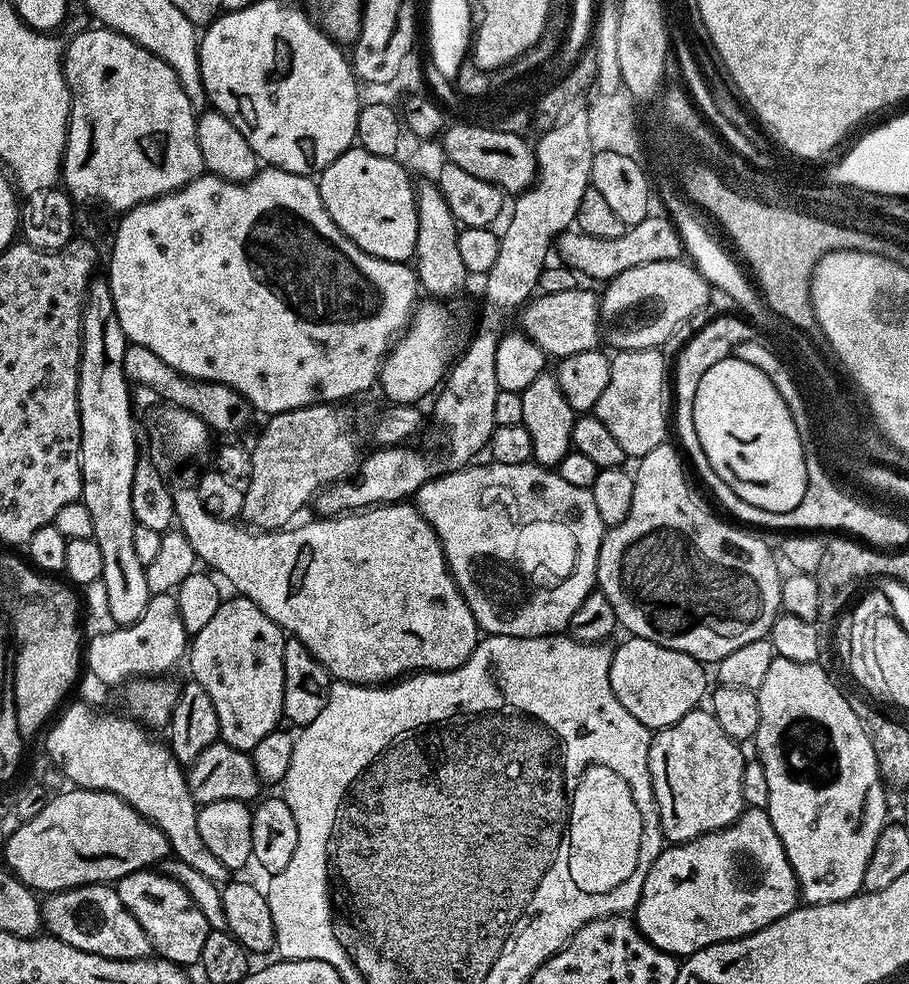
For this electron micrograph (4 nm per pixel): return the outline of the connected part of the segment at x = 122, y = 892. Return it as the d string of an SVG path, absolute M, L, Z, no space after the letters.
M145 870L124 876L115 881L114 887L118 898L122 898L122 906L126 906L126 910L138 918L138 926L146 930L157 957L181 966L199 965L202 946L210 929L202 910L178 881L161 875L159 871Z

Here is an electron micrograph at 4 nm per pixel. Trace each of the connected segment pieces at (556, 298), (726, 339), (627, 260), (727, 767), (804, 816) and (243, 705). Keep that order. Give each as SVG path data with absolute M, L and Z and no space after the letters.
M583 287L562 290L562 294L540 294L528 301L518 312L519 327L549 357L569 356L597 347L602 340L600 301L597 293L584 292Z
M734 314L720 315L710 321L683 347L676 356L675 366L672 369L674 375L674 392L676 394L676 412L674 408L674 428L677 437L695 436L693 404L694 395L698 390L698 383L703 374L720 360L727 359L740 343L753 339L753 327L743 318Z
M650 214L642 222L625 227L624 233L618 238L594 238L587 236L579 230L569 230L560 233L554 244L555 251L560 251L560 256L565 265L576 269L581 277L589 276L592 280L607 282L613 280L622 270L630 270L634 266L642 266L646 262L662 262L663 260L679 260L682 256L682 245L679 232L667 215Z
M697 710L686 714L668 728L659 729L652 737L648 769L652 779L652 793L656 799L656 810L660 813L660 831L665 841L684 844L687 840L697 840L707 832L719 828L729 828L746 810L742 798L742 770L746 759L740 753L741 745L731 740L718 726L711 711Z
M776 655L774 662L770 662L770 671L766 674L765 681L756 692L758 706L760 707L760 721L754 737L754 745L760 753L758 759L760 765L766 770L766 782L770 785L770 802L766 809L770 822L782 842L782 846L788 855L790 866L796 875L799 895L804 904L829 904L830 902L842 902L857 895L864 887L864 875L866 874L866 862L870 862L870 854L874 854L874 846L878 842L878 834L883 830L888 816L888 800L884 797L886 785L880 778L880 767L874 754L874 746L870 742L868 732L864 729L864 723L854 714L853 701L847 700L840 693L840 688L828 677L828 672L820 668L819 663L799 664L790 662L790 658L782 658Z
M232 594L232 597L221 599L220 605L218 606L218 611L215 612L214 618L210 618L210 623L206 625L202 630L198 630L190 640L190 651L187 653L186 656L186 664L189 664L190 667L192 667L192 676L191 679L195 681L195 683L200 684L204 687L206 690L206 694L210 694L210 702L214 702L214 710L218 714L218 726L220 727L220 740L223 741L223 743L228 744L231 746L231 748L237 748L240 752L247 752L251 753L252 748L254 746L258 746L258 742L262 742L262 738L266 738L266 734L270 734L271 732L277 731L281 727L282 724L282 717L284 715L284 707L282 706L282 694L284 693L284 671L282 670L282 654L284 653L284 642L286 639L286 633L283 628L280 628L274 621L268 617L265 612L260 609L259 606L257 606L254 602L250 602L246 599L246 597L241 596L239 594Z

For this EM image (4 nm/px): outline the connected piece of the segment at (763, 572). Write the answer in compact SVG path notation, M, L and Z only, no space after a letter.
M662 443L650 450L650 454L639 457L637 464L640 465L634 468L636 485L630 514L626 514L626 522L608 528L600 543L596 563L598 591L614 606L617 625L628 634L690 654L690 658L701 662L719 662L726 654L738 650L738 646L758 642L771 633L772 623L782 612L781 565L774 552L772 557L766 541L751 536L748 533L751 531L735 523L727 524L711 516L692 497L680 465L681 453L670 445Z

